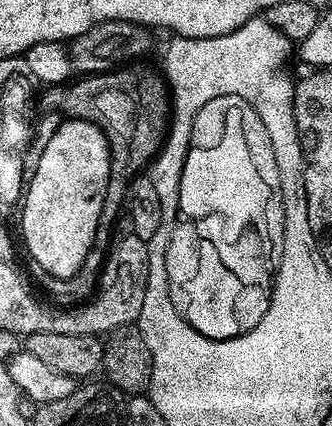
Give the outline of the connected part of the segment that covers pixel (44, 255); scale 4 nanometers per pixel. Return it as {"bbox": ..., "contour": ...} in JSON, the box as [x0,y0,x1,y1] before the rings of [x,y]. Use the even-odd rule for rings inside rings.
{"bbox":[20,118,109,281],"contour":[[[67,118],[56,129],[52,141],[48,141],[48,146],[40,156],[40,165],[36,165],[36,177],[25,184],[24,198],[20,203],[22,239],[26,242],[26,251],[38,262],[39,269],[47,271],[52,278],[59,281],[71,279],[84,265],[96,237],[108,179],[109,143],[105,133],[88,120]]]}

